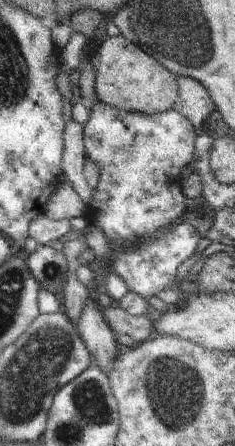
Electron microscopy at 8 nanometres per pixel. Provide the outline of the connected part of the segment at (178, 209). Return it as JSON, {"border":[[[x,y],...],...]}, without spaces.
{"border":[[[97,100],[90,109],[89,121],[83,125],[83,145],[87,153],[87,158],[96,163],[99,168],[99,181],[95,187],[94,194],[92,195],[91,201],[88,206],[85,206],[85,217],[93,218],[104,233],[106,240],[109,242],[109,246],[112,251],[122,251],[125,246],[138,246],[138,243],[146,240],[152,240],[157,235],[168,231],[171,227],[174,227],[180,220],[184,219],[188,210],[190,201],[183,193],[181,185],[182,173],[184,169],[191,169],[194,162],[194,149],[195,149],[195,138],[198,137],[194,131],[196,127],[191,123],[191,120],[177,110],[170,109],[169,111],[159,112],[148,116],[147,114],[136,114],[126,113],[124,111],[119,112],[113,106],[105,105],[102,101]]]}

